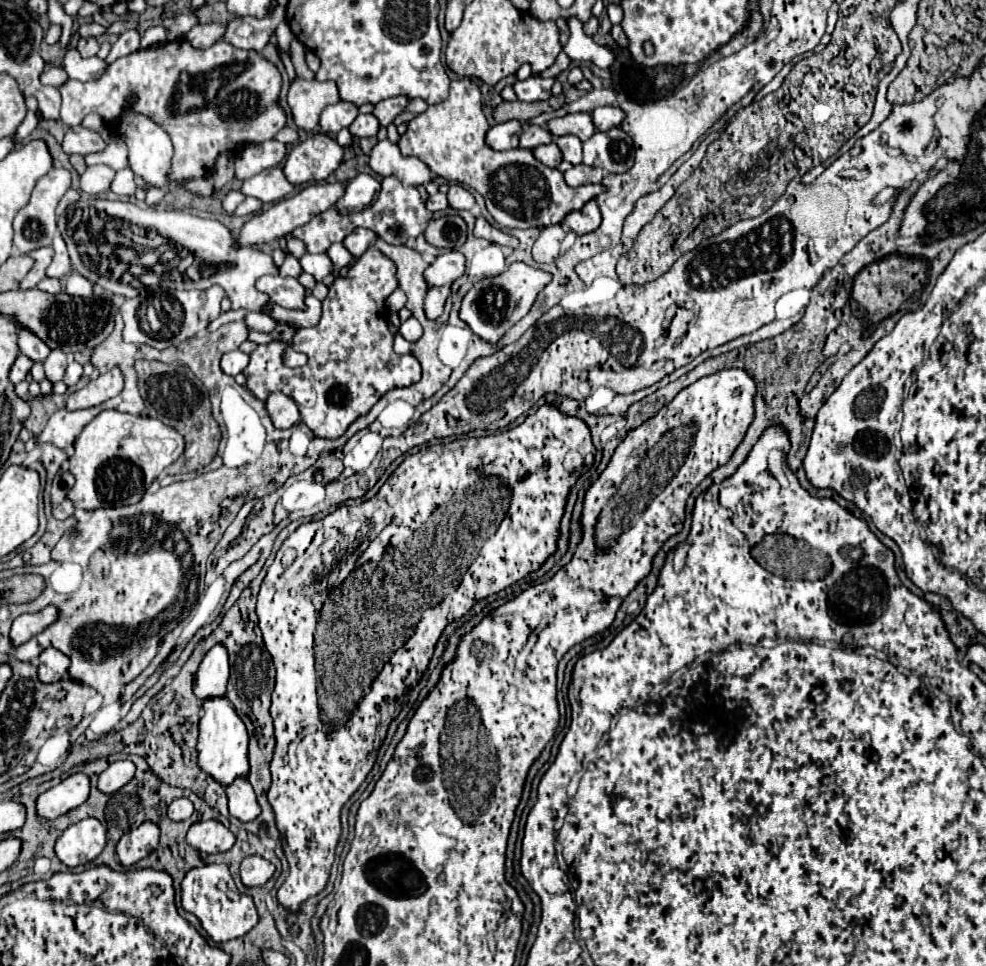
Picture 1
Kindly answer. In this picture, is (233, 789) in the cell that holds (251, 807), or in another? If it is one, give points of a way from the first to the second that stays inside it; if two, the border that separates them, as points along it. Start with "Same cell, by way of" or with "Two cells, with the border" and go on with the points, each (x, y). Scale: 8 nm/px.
Same cell, by way of (244, 796)

